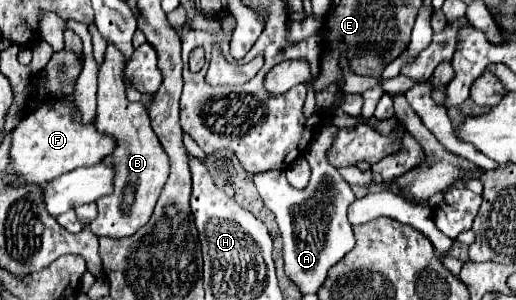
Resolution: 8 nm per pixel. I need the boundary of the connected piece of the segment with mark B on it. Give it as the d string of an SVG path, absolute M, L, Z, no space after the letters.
M107 46L105 62L99 68L97 128L101 128L101 132L117 136L117 152L105 158L105 162L115 164L117 168L117 182L115 192L111 196L97 200L99 216L91 222L89 228L97 236L109 238L131 236L133 232L137 232L137 228L147 224L165 186L165 180L169 178L169 156L161 148L161 142L151 128L147 108L141 102L129 102L125 96L125 86L121 80L123 66L125 60L121 60L121 52L117 52L117 48Z

